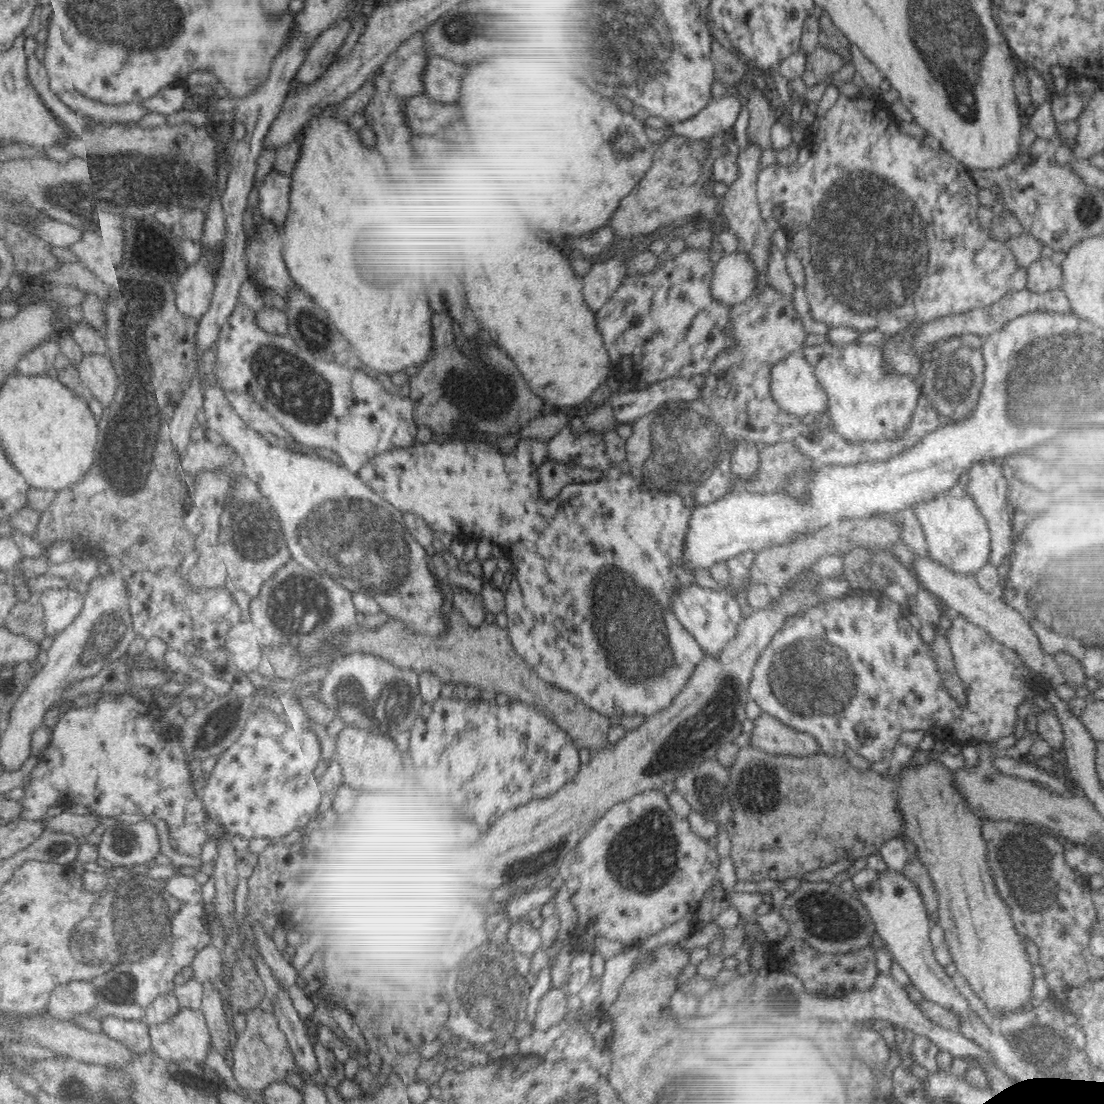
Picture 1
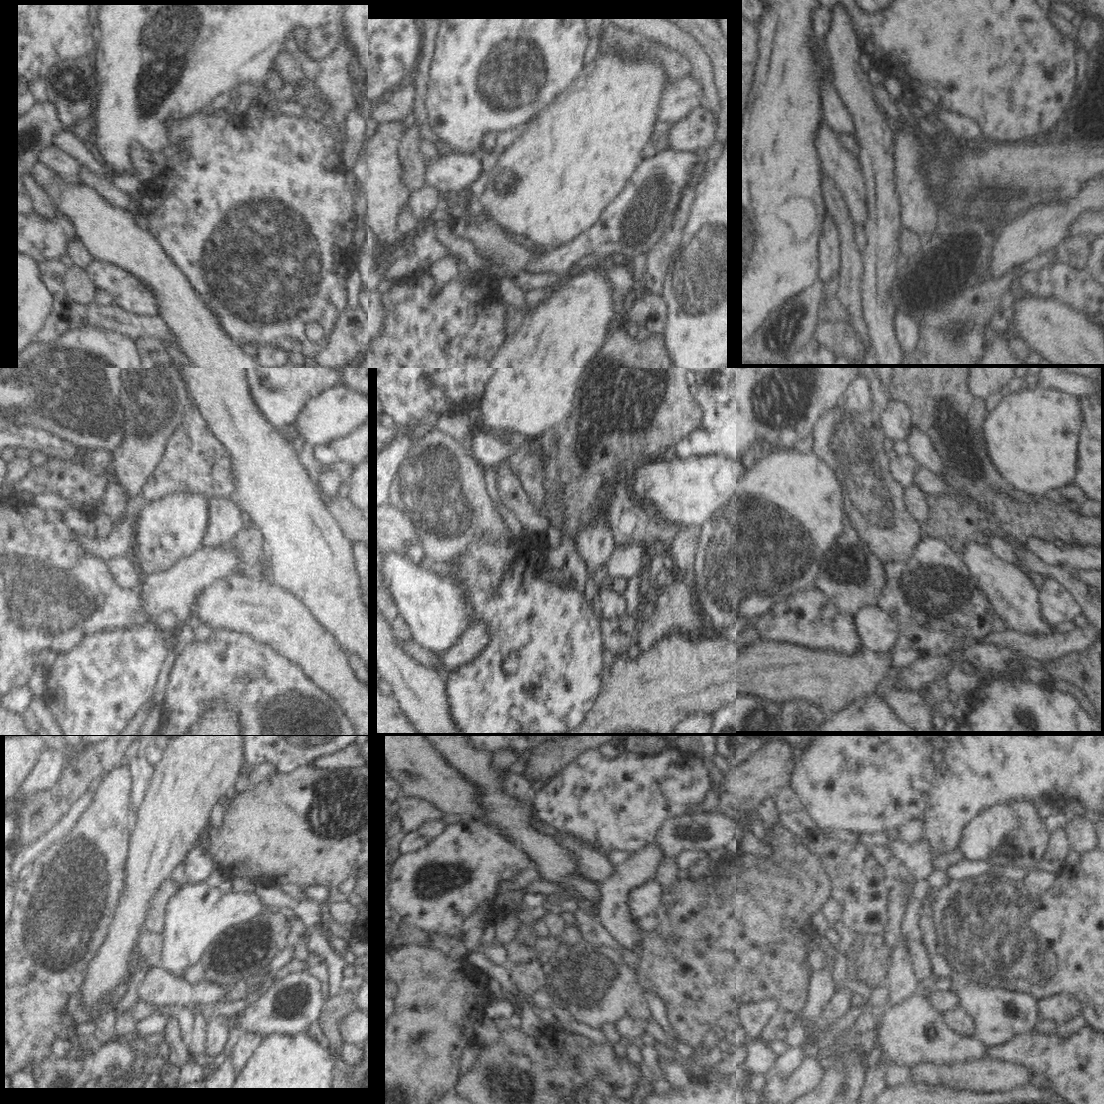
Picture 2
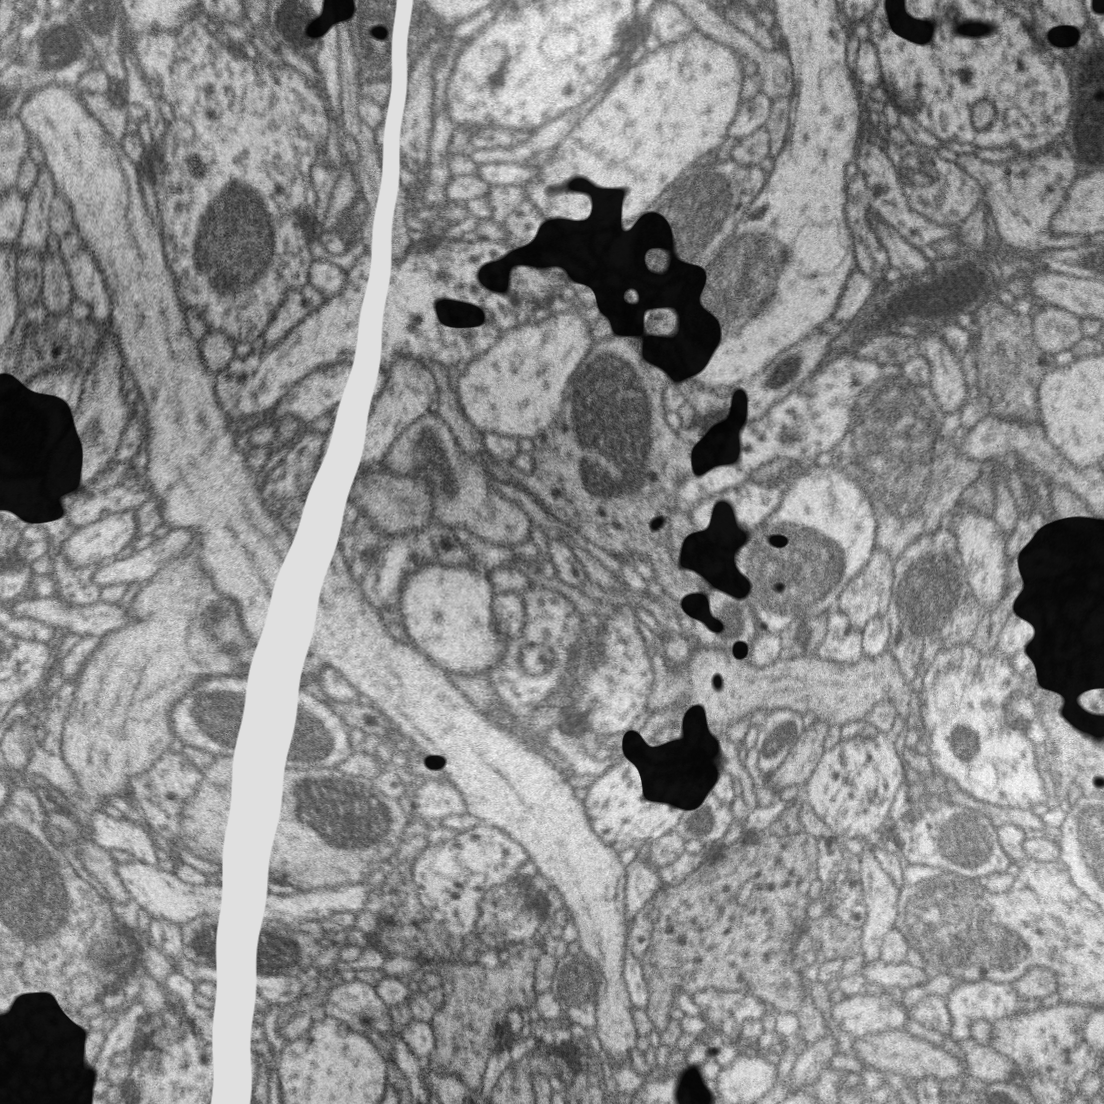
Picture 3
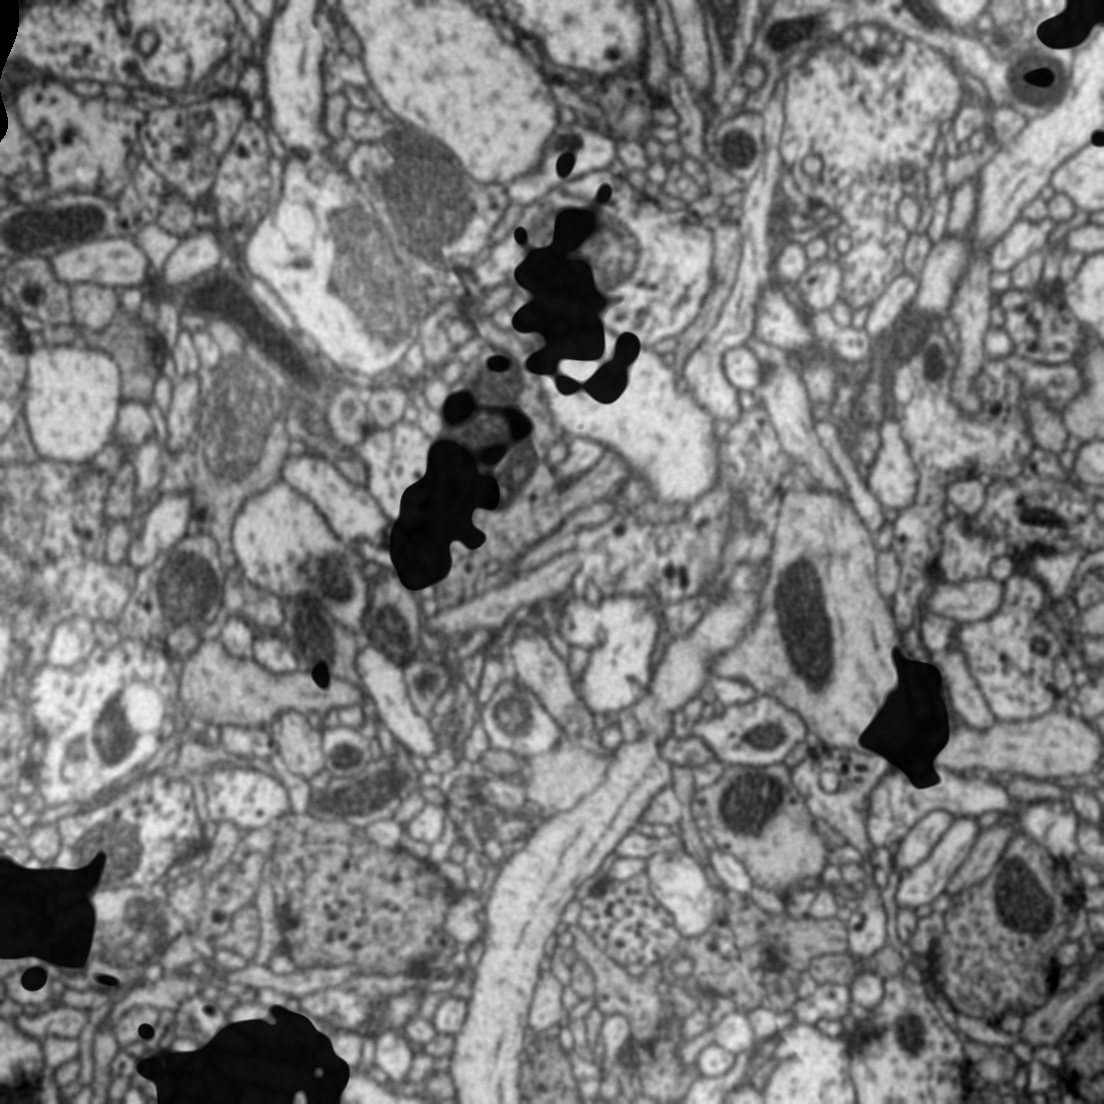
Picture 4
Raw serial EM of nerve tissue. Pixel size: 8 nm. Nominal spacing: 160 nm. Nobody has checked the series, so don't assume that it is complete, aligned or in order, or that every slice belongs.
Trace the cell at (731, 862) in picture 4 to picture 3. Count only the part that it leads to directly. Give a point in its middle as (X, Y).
(161, 894)

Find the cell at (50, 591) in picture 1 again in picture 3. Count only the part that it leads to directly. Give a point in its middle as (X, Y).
(1022, 629)

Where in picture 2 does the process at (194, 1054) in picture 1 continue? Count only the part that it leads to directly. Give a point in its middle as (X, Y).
(911, 1033)

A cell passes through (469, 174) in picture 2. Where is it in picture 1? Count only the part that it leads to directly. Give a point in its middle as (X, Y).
(722, 114)

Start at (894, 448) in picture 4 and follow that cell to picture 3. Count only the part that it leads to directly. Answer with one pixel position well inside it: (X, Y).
(95, 542)

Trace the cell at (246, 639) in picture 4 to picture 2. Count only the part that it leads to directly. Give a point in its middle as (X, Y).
(876, 629)

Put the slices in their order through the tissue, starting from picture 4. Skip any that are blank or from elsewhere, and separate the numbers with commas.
4, 3, 2, 1

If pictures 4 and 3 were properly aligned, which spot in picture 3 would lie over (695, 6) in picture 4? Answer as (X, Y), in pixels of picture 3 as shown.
(430, 38)

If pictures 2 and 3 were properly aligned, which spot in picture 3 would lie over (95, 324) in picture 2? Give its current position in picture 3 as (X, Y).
(54, 352)

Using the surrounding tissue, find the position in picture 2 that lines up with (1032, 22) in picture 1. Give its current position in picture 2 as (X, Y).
(58, 43)

